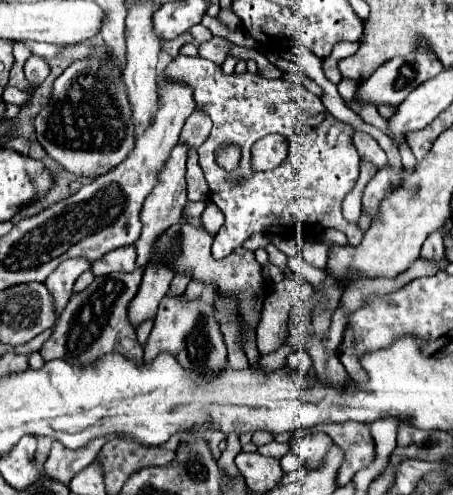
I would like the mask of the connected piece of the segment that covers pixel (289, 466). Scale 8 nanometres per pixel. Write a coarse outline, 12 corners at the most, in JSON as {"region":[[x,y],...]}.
{"region":[[288,452],[282,460],[282,472],[294,472],[302,468],[302,460]]}

